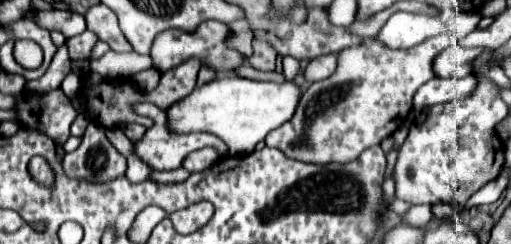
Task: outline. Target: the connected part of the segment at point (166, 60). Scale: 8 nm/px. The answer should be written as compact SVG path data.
M202 22L198 26L198 30L194 32L184 32L184 30L164 30L160 34L156 34L154 42L152 42L152 50L150 50L150 58L154 62L154 68L160 72L166 72L170 68L176 68L180 62L186 62L190 58L198 58L204 66L212 68L214 72L226 72L232 74L236 68L240 68L246 58L234 50L226 46L226 38L230 36L230 26L222 22Z

